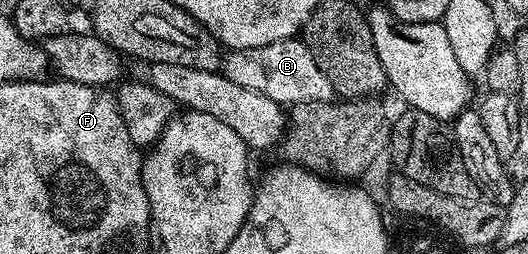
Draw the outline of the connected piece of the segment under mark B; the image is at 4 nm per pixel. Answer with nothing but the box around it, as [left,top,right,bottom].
[221,37,331,104]

